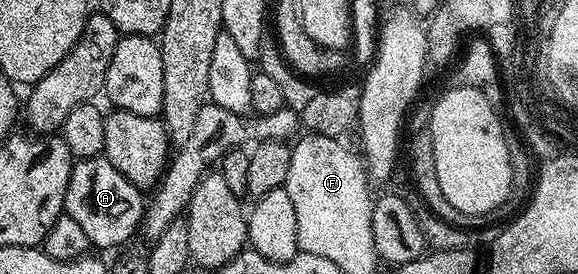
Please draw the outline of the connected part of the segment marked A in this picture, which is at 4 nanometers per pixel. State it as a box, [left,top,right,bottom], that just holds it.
[64,156,144,250]

